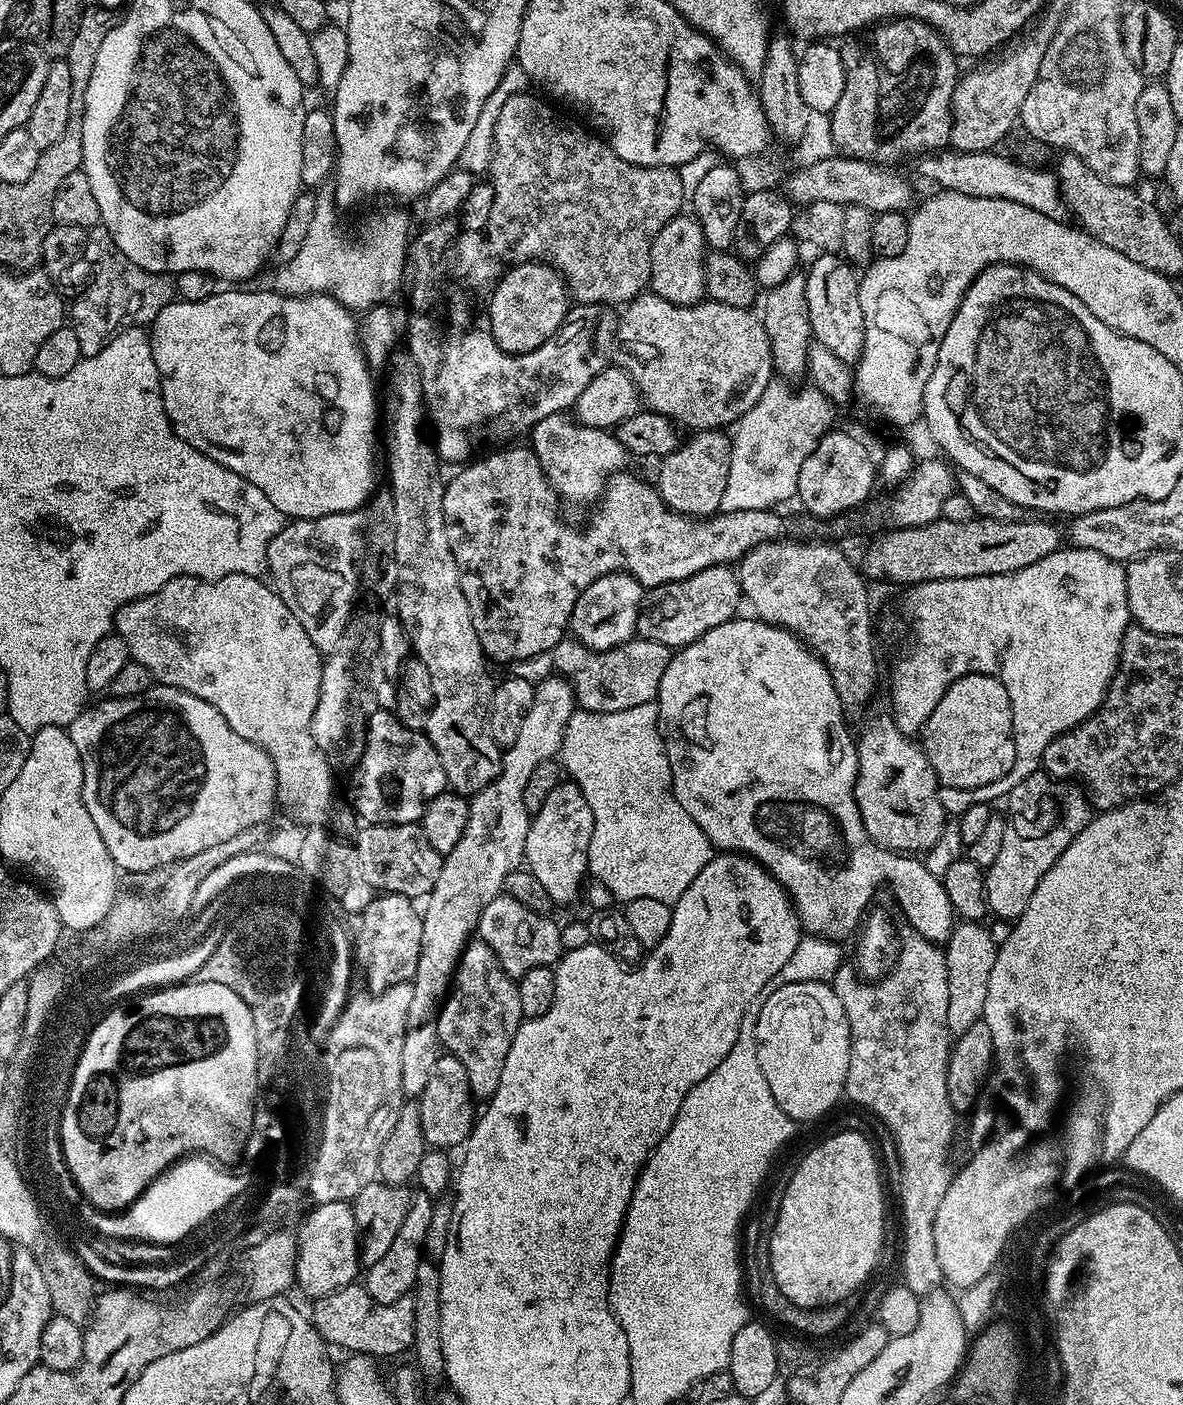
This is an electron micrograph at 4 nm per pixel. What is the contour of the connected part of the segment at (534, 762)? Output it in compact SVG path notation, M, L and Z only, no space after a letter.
M553 674L535 685L534 702L522 722L522 730L518 730L518 738L508 748L503 749L498 778L490 786L471 797L468 806L468 821L462 838L454 846L452 852L444 856L444 865L438 874L438 882L434 882L431 892L426 897L428 905L422 908L424 929L422 930L422 946L418 958L416 977L410 982L414 986L414 1002L410 1002L406 1038L402 1042L402 1086L408 1098L419 1098L426 1090L426 1082L430 1082L430 1070L434 1070L434 1062L442 1055L442 1045L436 1033L436 1017L440 1015L440 1006L456 972L456 964L464 953L464 946L473 939L477 931L482 910L490 906L494 897L504 892L506 874L521 867L526 846L526 834L530 823L530 813L524 801L526 781L538 766L538 762L556 760L560 755L562 738L566 734L566 726L573 712L577 711L576 691L571 683L559 674Z

